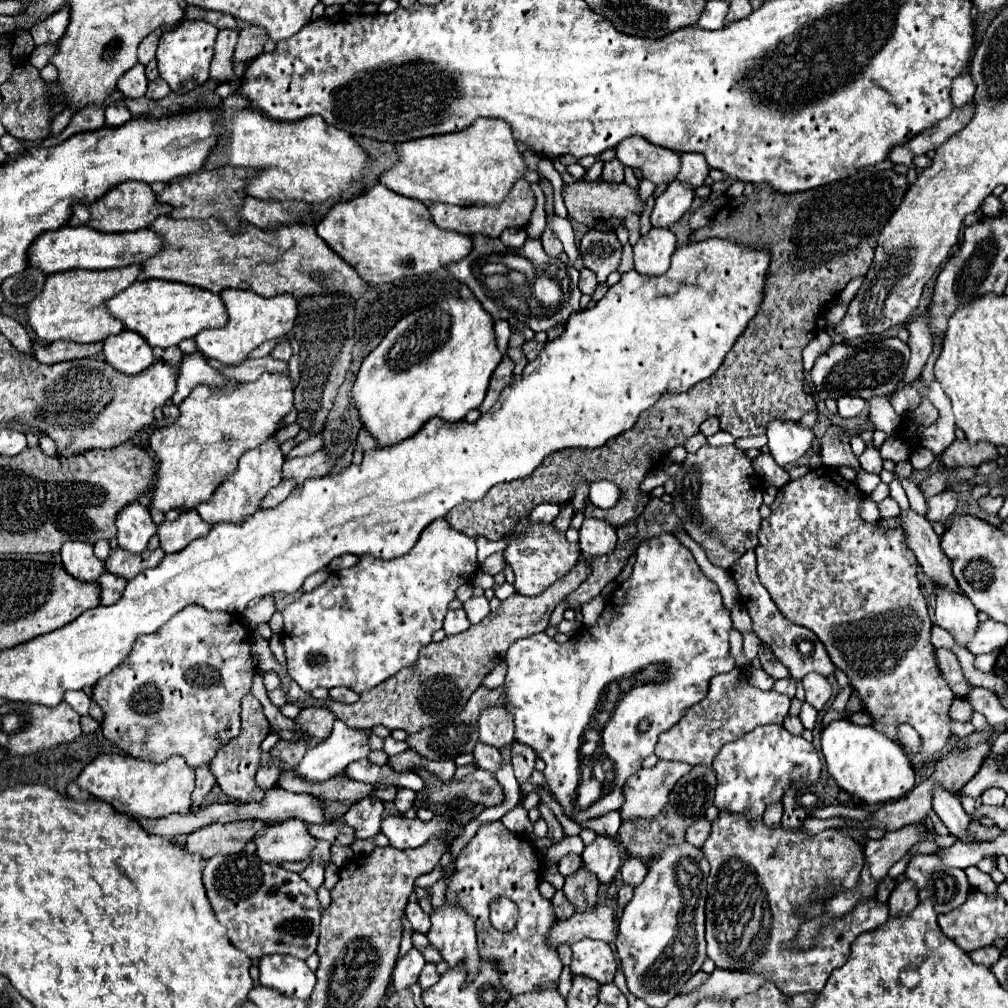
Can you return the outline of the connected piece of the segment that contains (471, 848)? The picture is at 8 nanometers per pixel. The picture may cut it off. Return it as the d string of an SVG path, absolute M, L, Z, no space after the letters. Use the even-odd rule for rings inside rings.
M488 822L482 824L476 836L462 848L456 860L456 872L446 884L446 902L466 910L474 918L480 958L498 966L500 982L510 996L556 988L562 972L558 952L550 950L546 944L546 932L556 920L556 914L550 900L542 898L538 892L540 866L538 854L526 836L510 832L502 822ZM498 896L514 900L520 910L518 924L508 934L498 932L488 920L488 904Z

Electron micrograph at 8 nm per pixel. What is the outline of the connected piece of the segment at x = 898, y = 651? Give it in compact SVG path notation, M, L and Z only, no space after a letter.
M820 466L798 480L790 480L778 492L770 518L760 526L756 546L758 576L782 616L798 626L810 628L820 638L834 666L848 676L850 686L860 696L862 708L872 716L872 726L878 728L878 732L900 746L900 724L910 724L920 734L922 746L916 754L904 748L910 764L920 768L932 762L950 742L952 718L948 710L956 696L936 666L934 646L930 642L932 622L916 578L918 562L906 544L902 544L902 528L884 530L876 522L862 522L858 516L858 500L858 486L844 480L836 468Z

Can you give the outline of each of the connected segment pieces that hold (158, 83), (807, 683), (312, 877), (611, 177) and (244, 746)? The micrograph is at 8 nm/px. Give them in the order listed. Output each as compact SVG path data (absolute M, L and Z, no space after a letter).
M158 78L158 80L154 80L154 82L150 82L148 84L148 92L146 92L146 98L152 98L152 100L160 100L160 98L164 98L164 96L168 96L172 90L170 90L170 86L162 80L162 78Z
M818 674L804 676L802 678L802 686L806 690L806 702L810 706L814 706L816 710L822 710L824 704L832 696L832 686L828 684L828 680L824 676L818 676Z
M308 862L308 866L300 872L300 876L314 888L318 890L324 882L324 866L322 864L316 864L316 862Z
M614 158L610 160L608 164L604 164L604 170L602 170L602 176L600 176L602 182L608 182L608 184L618 184L624 180L624 166Z
M244 696L242 698L242 730L238 734L238 738L230 740L228 744L224 744L216 758L210 764L210 772L216 778L216 784L222 788L222 792L238 802L258 802L264 798L264 792L256 786L254 782L254 774L260 766L260 742L268 736L270 724L262 712L262 704L252 696Z

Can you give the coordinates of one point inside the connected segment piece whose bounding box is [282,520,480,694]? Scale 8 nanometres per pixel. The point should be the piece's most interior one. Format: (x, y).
(348, 632)

